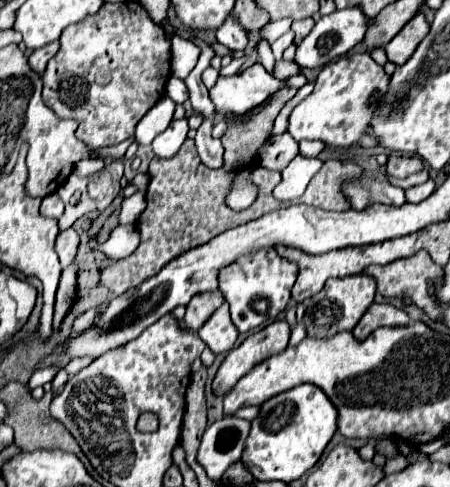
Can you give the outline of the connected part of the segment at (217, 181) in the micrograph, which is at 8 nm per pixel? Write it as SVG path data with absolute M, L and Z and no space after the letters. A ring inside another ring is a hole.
M288 91L280 93L262 113L252 117L246 125L230 129L230 133L226 133L226 153L224 153L224 165L220 169L210 169L200 163L194 139L186 139L182 151L178 151L174 159L154 157L148 169L152 177L146 189L148 205L142 211L142 221L138 221L140 245L132 255L124 259L104 257L104 267L100 269L100 283L106 285L114 295L124 295L124 291L130 291L144 279L156 275L162 269L162 265L166 265L182 251L202 245L226 229L254 221L268 211L276 211L282 205L284 207L290 205L272 199L272 189L280 183L280 173L258 165L258 151L270 141L274 119L288 99L290 99ZM244 169L250 169L252 183L258 187L258 197L248 209L232 211L226 205L226 195L230 191L232 179L238 177Z

